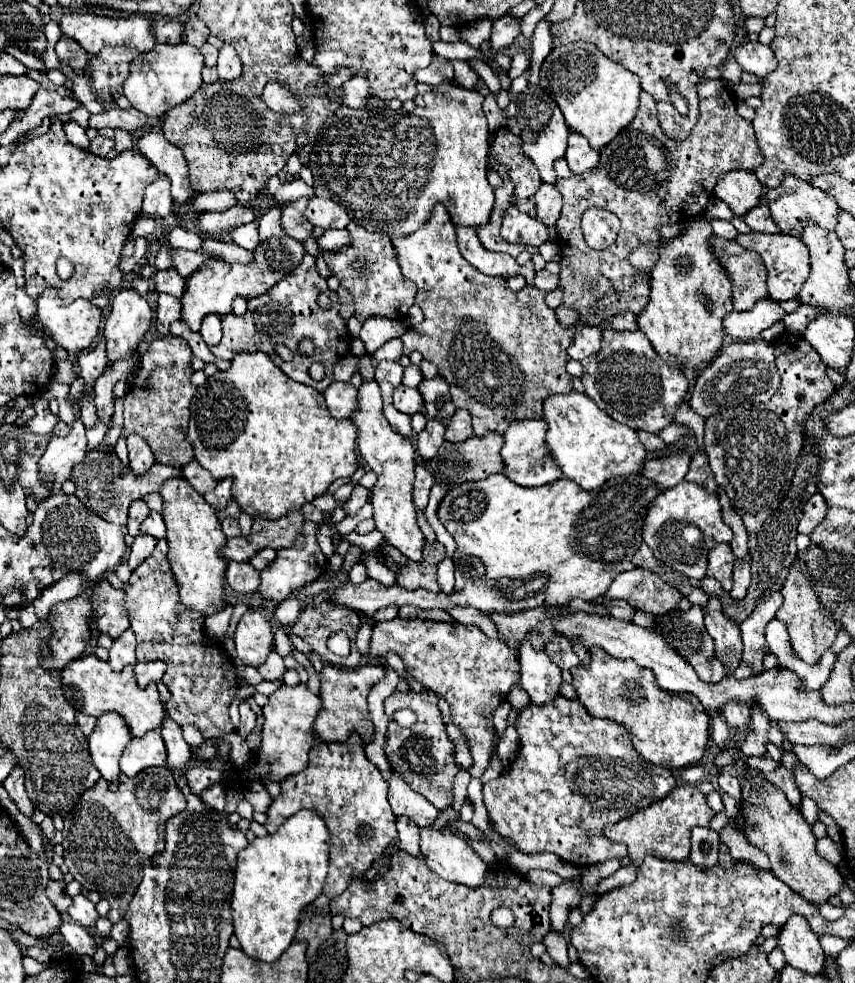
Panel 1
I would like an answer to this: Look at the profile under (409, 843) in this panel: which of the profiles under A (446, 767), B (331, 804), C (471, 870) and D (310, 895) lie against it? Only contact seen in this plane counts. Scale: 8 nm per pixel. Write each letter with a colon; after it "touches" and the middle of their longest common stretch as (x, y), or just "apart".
A: apart
B: touches (396, 827)
C: touches (419, 841)
D: apart

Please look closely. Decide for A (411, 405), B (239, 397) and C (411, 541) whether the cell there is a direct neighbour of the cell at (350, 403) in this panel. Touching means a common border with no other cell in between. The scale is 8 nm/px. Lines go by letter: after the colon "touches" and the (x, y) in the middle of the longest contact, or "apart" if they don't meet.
A: apart
B: touches (329, 410)
C: touches (356, 403)

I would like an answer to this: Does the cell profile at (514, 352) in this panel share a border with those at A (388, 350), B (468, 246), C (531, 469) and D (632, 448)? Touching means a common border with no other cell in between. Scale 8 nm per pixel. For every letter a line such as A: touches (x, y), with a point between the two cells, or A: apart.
A: touches (403, 344)
B: touches (470, 262)
C: touches (521, 420)
D: touches (550, 396)

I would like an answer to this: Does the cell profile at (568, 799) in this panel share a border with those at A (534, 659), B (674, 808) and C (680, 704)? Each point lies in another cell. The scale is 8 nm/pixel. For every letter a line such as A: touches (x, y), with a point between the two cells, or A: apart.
A: touches (543, 703)
B: touches (629, 816)
C: touches (626, 730)

